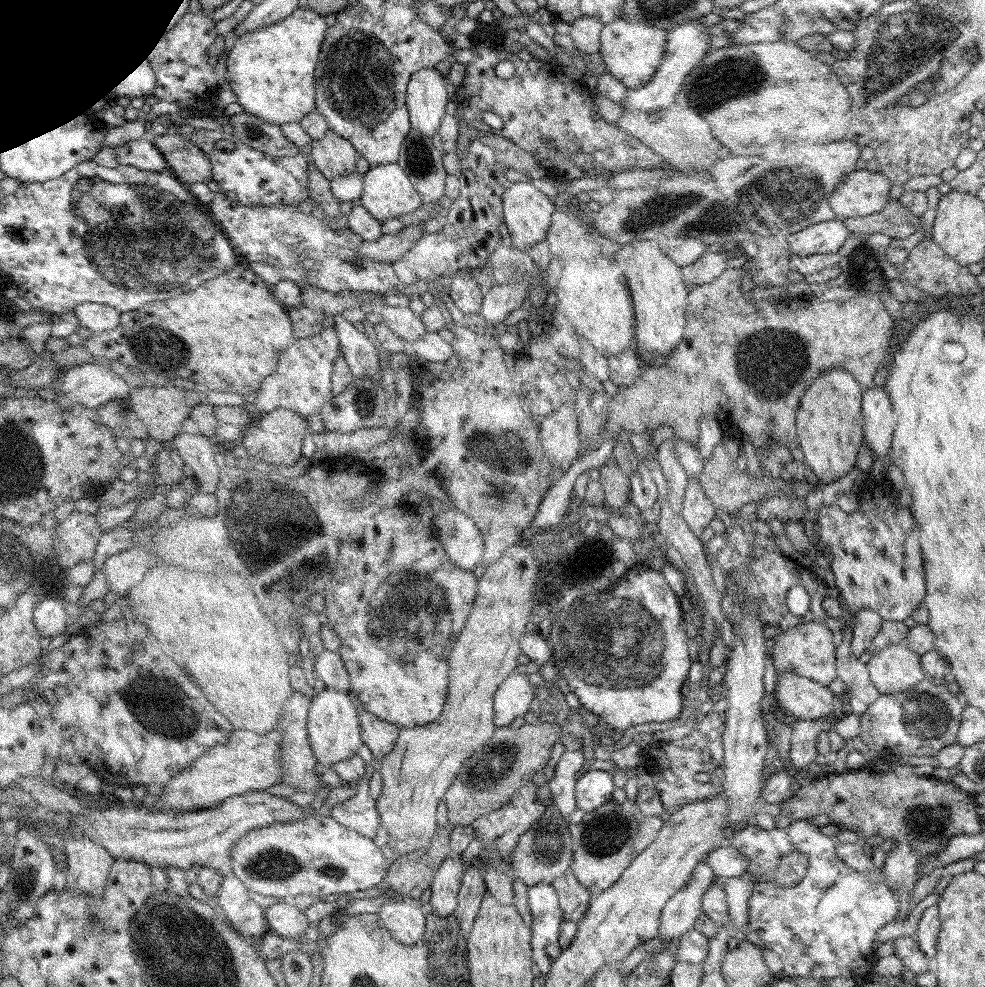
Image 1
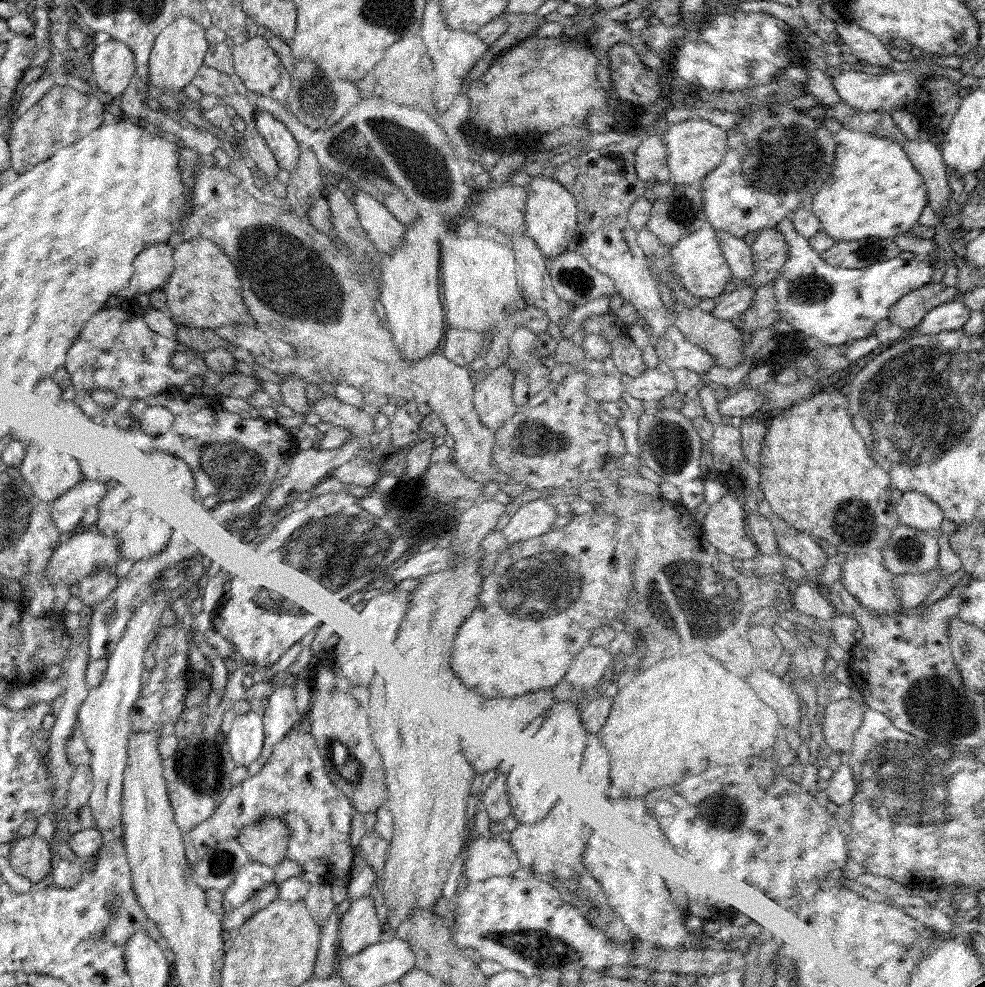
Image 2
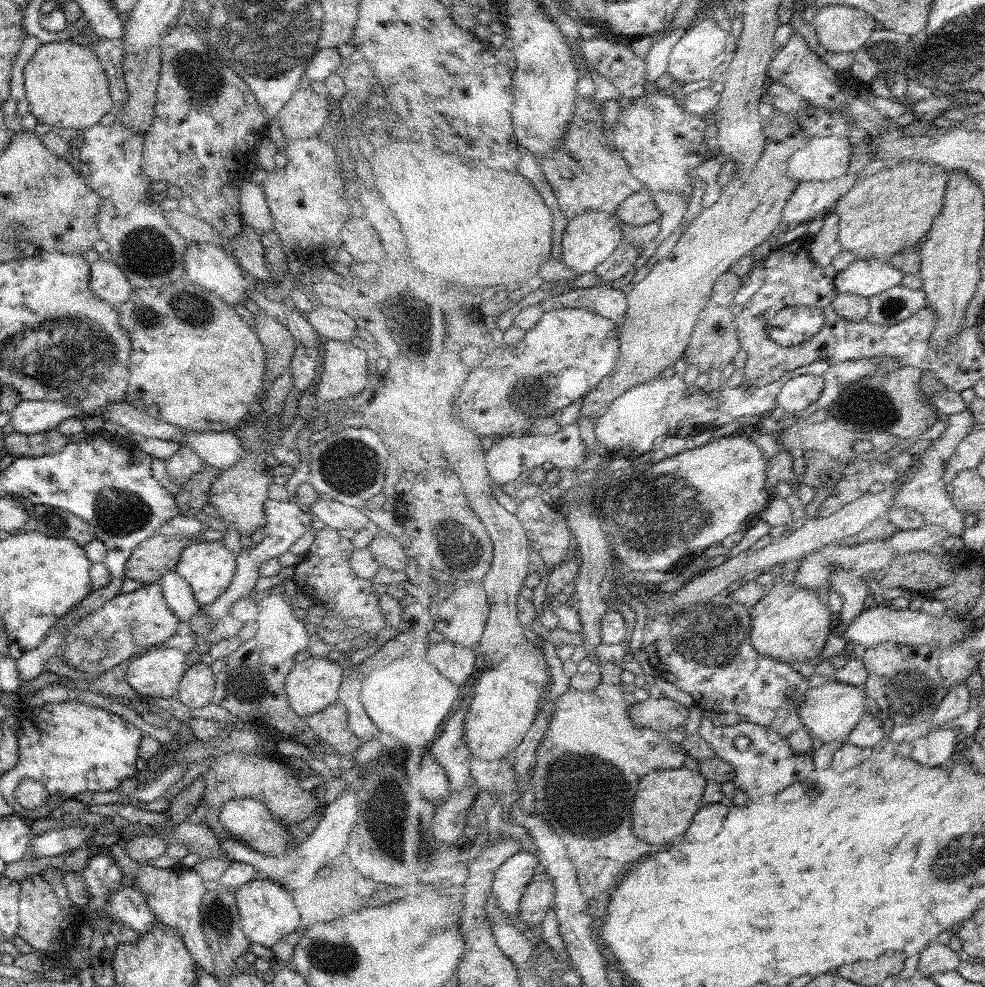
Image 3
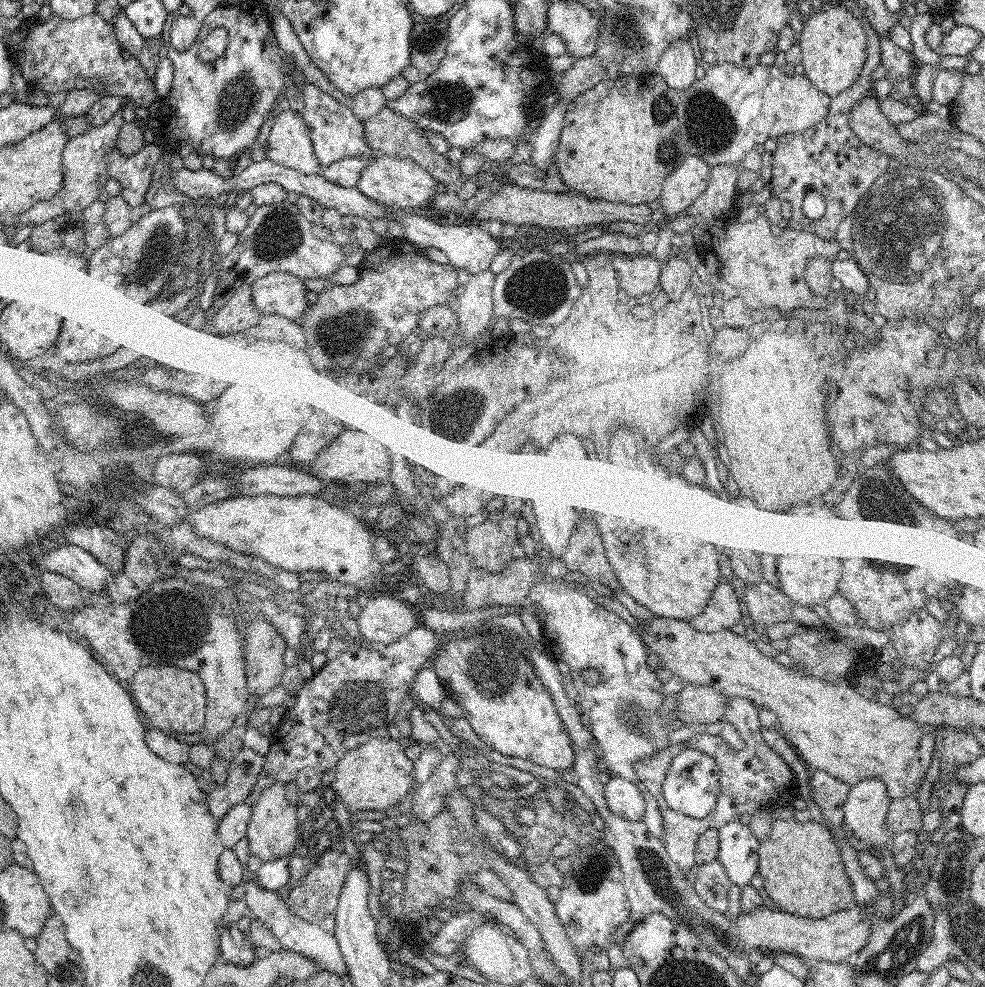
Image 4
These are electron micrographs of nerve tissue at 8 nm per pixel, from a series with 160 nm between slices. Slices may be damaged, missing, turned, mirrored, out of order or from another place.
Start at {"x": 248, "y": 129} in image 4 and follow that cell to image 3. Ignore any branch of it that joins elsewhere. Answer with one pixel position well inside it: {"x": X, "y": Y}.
{"x": 70, "y": 748}

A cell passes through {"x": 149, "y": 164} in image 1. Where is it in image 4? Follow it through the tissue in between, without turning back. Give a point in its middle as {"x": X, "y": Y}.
{"x": 569, "y": 19}

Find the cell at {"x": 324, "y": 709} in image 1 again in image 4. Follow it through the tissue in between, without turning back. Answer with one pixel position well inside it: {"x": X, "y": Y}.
{"x": 808, "y": 573}

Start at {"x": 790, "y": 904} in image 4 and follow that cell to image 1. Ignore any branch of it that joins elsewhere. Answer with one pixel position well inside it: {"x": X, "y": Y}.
{"x": 501, "y": 949}

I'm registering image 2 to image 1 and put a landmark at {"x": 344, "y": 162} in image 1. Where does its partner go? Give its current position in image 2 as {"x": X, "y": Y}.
{"x": 767, "y": 248}

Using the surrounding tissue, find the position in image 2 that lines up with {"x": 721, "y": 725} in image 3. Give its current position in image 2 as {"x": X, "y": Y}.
{"x": 188, "y": 379}

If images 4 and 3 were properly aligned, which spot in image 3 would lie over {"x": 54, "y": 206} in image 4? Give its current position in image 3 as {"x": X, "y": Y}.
{"x": 196, "y": 922}

